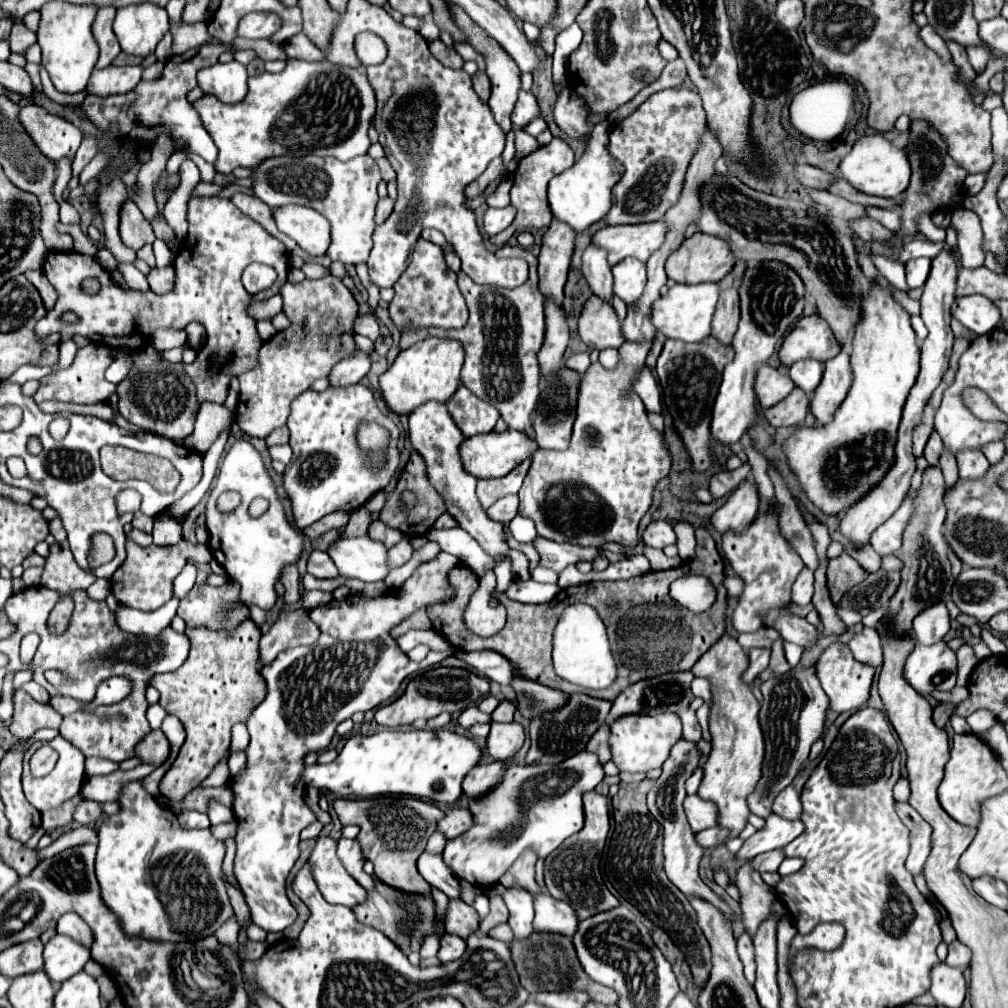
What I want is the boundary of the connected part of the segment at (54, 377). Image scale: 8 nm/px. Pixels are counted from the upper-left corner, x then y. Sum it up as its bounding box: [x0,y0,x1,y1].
[34,343,116,403]

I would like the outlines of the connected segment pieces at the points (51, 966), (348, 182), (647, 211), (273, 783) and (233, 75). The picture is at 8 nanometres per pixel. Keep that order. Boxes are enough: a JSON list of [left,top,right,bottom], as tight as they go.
[[44,935,90,983],[254,155,382,265],[606,87,706,225],[232,553,458,931],[198,61,246,103]]

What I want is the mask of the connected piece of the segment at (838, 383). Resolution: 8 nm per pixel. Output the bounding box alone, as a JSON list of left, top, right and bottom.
[810,351,852,423]

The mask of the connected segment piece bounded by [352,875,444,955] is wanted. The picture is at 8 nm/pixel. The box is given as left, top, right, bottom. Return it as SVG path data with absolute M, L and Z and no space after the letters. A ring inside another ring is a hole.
M372 875L372 879L374 879L374 889L368 889L364 903L352 909L358 915L360 923L382 931L404 955L420 951L420 945L428 935L436 937L444 935L444 927L438 921L436 903L432 895L406 895L406 891L398 891L390 885L380 883L376 875Z

